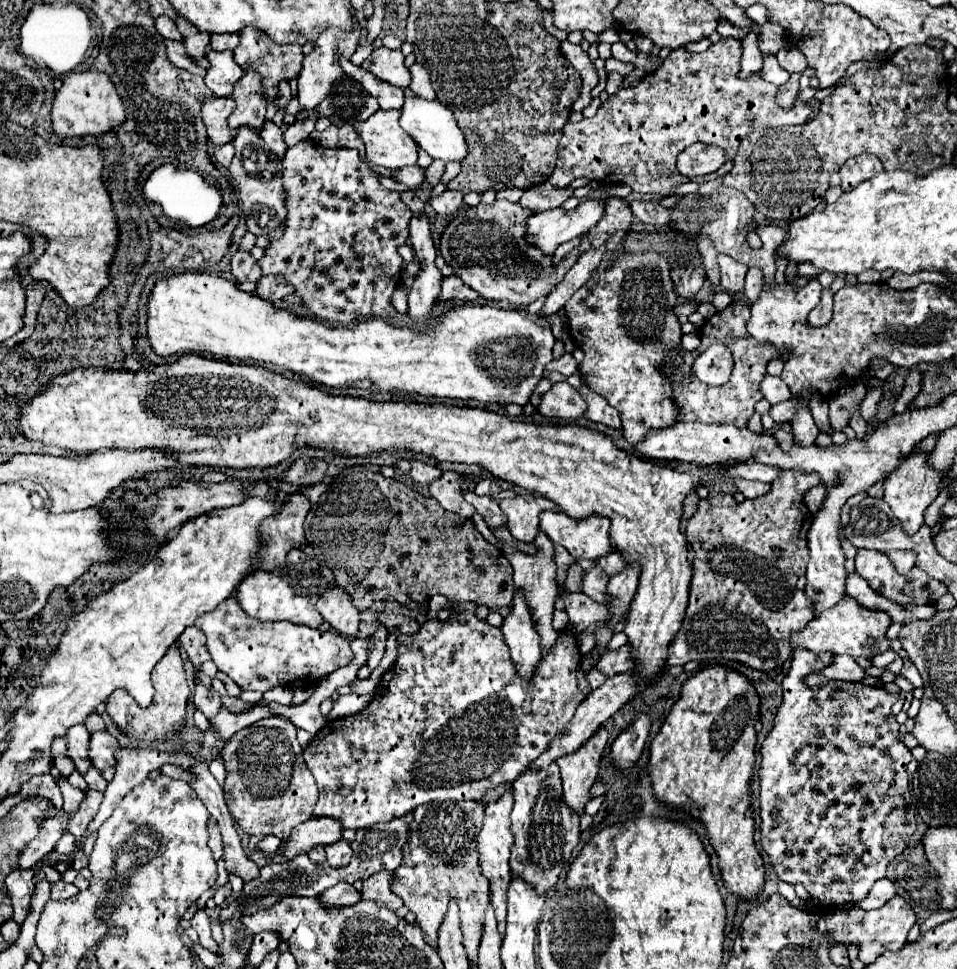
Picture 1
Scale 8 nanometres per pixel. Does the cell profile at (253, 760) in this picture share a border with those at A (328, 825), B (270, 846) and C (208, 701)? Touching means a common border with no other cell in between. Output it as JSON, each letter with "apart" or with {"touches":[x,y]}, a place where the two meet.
{"A":{"touches":[296,826]},"B":{"touches":[271,835]},"C":"apart"}

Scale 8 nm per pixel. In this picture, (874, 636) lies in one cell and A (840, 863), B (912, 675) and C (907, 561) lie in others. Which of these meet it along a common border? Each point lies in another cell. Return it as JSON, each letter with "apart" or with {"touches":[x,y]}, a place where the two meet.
{"A":{"touches":[815,652]},"B":"apart","C":"apart"}

